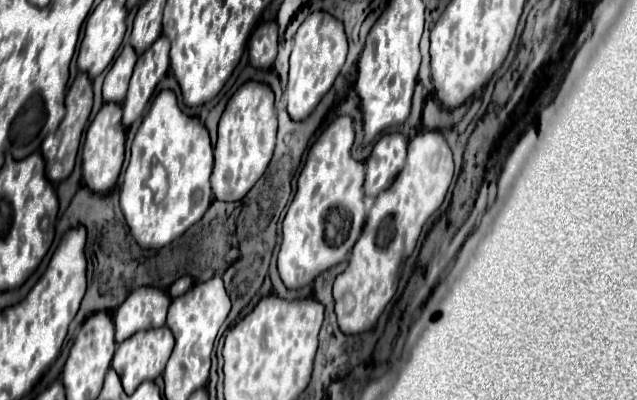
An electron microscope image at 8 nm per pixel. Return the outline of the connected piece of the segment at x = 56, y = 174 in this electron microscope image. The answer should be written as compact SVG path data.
M78 74L72 88L68 90L68 96L66 96L66 116L62 120L62 124L58 126L56 130L56 144L50 140L50 148L46 146L44 148L44 142L42 142L42 154L44 154L44 160L46 160L46 174L48 174L48 180L58 184L62 180L66 180L70 174L72 174L72 168L74 168L74 160L76 160L76 154L78 154L78 146L80 146L80 138L82 138L82 132L84 132L84 126L88 122L88 116L90 116L90 110L92 110L92 104L94 104L94 94L92 94L92 82L86 74Z

